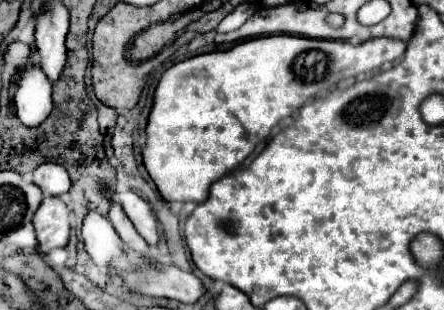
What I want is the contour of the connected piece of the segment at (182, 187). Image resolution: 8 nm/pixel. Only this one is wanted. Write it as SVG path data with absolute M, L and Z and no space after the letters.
M275 34L275 36L263 36L263 38L253 38L253 40L247 40L247 42L241 42L229 50L223 50L223 52L211 52L211 54L201 54L201 56L193 56L189 60L183 60L183 62L177 62L175 66L171 66L159 80L159 86L155 90L155 102L153 102L153 110L149 114L149 124L147 124L147 142L145 142L145 148L143 148L143 164L149 172L149 176L153 178L153 182L157 184L163 200L167 202L173 202L173 200L179 200L179 202L205 202L207 196L209 196L209 188L213 182L217 182L219 178L223 178L225 174L229 174L235 166L239 166L253 150L255 146L265 140L269 134L271 134L271 128L275 124L279 124L283 118L291 116L293 112L297 112L309 98L317 96L319 92L323 90L331 90L337 86L337 82L345 80L345 78L355 78L357 74L365 74L365 72L373 72L377 70L383 62L395 62L403 56L405 52L405 42L401 40L393 40L393 38L373 38L373 40L367 40L363 44L349 44L349 42L343 42L343 40L311 40L311 38L303 38L303 36L287 36L287 34Z

